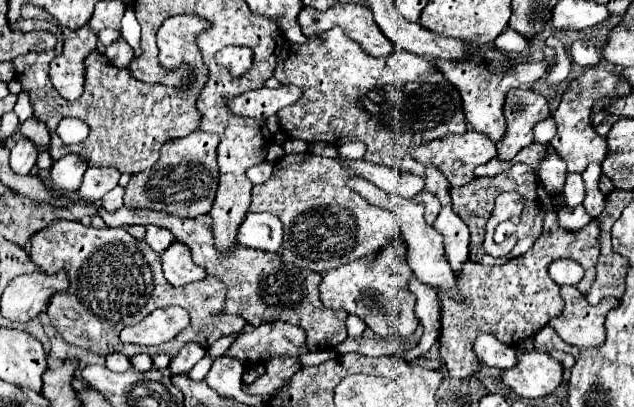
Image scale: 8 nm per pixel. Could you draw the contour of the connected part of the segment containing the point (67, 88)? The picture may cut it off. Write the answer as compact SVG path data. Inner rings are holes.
M83 26L79 30L63 28L65 46L61 56L49 64L49 78L65 100L77 100L83 94L85 58L97 50L97 34Z

